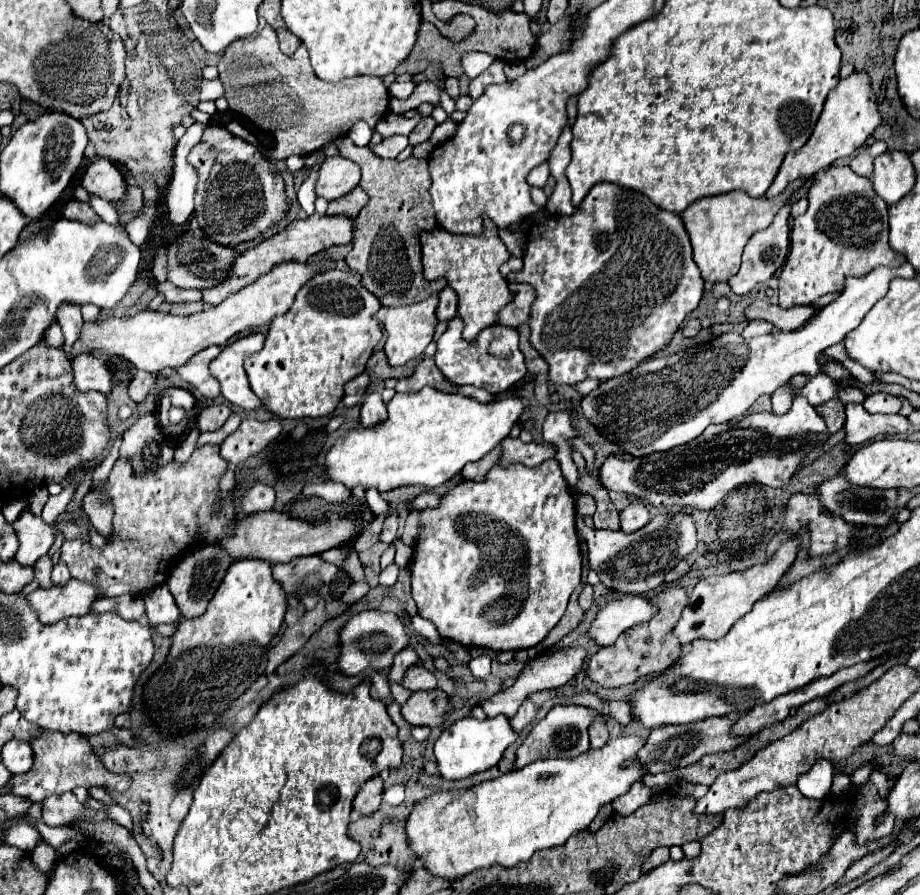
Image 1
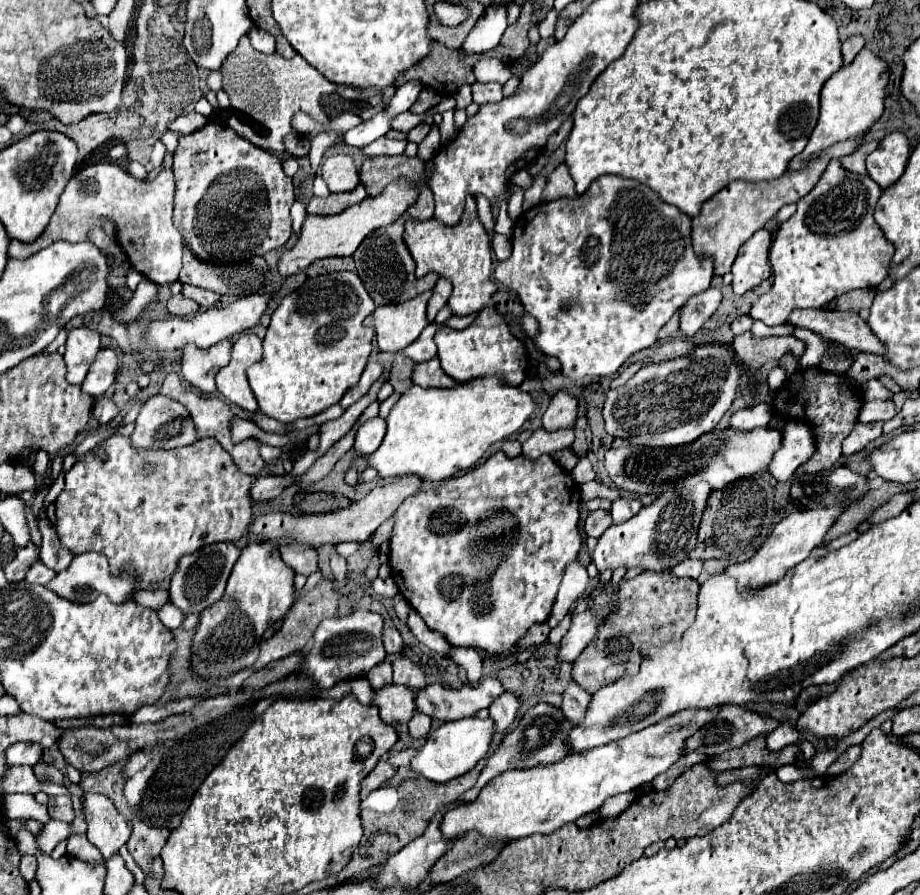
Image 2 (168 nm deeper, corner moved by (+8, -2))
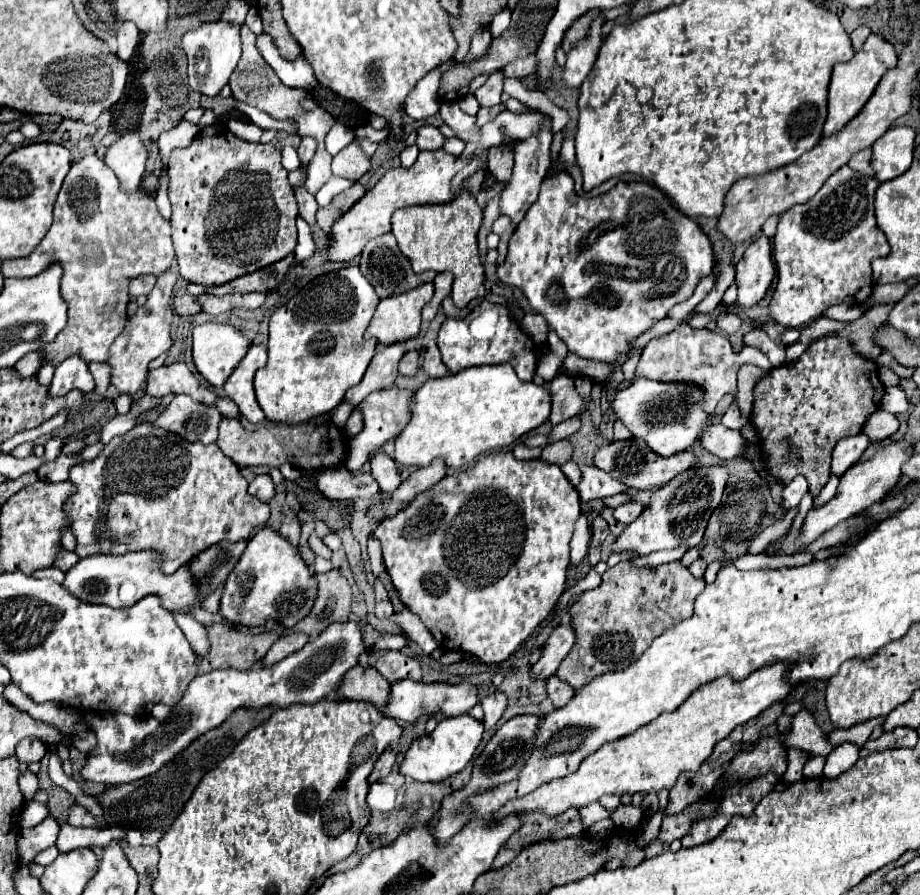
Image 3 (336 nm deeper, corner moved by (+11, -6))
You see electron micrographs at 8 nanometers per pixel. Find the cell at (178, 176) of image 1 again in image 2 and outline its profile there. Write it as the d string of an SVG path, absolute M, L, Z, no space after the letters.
M169 152L163 160L163 170L153 180L137 180L127 170L115 164L93 164L75 174L59 204L47 224L47 230L35 242L11 242L11 258L29 258L41 248L53 244L55 240L83 242L87 240L87 230L99 226L99 218L109 218L117 226L117 238L135 270L151 270L151 280L175 282L181 270L181 236L173 226L173 198L175 198L175 178L173 178L173 154Z

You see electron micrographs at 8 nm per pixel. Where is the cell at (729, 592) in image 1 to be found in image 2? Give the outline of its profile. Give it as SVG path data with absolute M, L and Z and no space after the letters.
M819 508L819 510L805 510L805 512L793 512L787 518L783 518L773 532L769 534L769 538L763 542L763 546L757 550L757 554L741 564L733 564L727 570L723 570L723 574L731 576L737 580L737 590L739 592L753 592L753 590L761 590L763 586L775 584L779 582L787 570L791 570L793 566L797 566L799 562L803 562L809 552L821 544L825 532L829 530L829 526L833 524L833 520L841 514L841 508Z

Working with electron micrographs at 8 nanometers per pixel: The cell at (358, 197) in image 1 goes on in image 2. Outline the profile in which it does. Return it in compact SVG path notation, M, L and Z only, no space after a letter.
M359 184L355 190L349 192L341 192L341 194L331 194L327 198L311 198L307 204L307 212L309 214L339 214L349 206L359 204L359 200L363 200L365 188Z

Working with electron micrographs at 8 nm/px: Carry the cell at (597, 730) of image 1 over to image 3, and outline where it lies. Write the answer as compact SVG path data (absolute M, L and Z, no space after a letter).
M550 676L548 682L546 682L546 692L548 692L548 698L552 700L554 708L560 708L568 702L568 698L574 696L574 688L568 686L566 682L562 682L560 678L556 676Z

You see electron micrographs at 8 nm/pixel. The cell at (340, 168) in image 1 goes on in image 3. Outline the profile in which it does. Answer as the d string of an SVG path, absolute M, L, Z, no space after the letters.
M356 140L348 144L344 150L340 150L332 160L332 172L344 178L360 180L366 172L370 172L370 168L372 168L372 158L364 154L364 150L358 146Z

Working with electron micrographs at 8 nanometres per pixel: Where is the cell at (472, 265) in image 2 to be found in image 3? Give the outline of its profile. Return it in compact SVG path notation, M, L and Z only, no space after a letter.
M462 190L456 200L446 202L446 204L436 204L436 206L412 206L412 208L400 208L392 214L392 234L398 240L400 250L408 256L412 268L416 274L424 270L434 270L434 272L446 272L450 270L454 274L454 286L452 286L452 300L458 308L466 308L474 298L484 296L484 266L480 264L478 256L478 246L476 246L476 234L482 222L482 208L478 206L476 198L468 192Z

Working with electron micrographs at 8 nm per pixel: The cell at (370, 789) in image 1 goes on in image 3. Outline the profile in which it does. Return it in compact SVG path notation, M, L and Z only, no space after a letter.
M386 748L386 750L382 752L382 756L378 758L378 762L376 762L376 766L374 766L374 770L372 770L372 774L370 774L368 782L370 782L370 784L374 784L374 782L378 782L378 780L386 778L386 776L390 774L390 770L392 770L392 766L394 766L396 758L398 758L398 756L396 756L396 752L392 752L390 748Z

